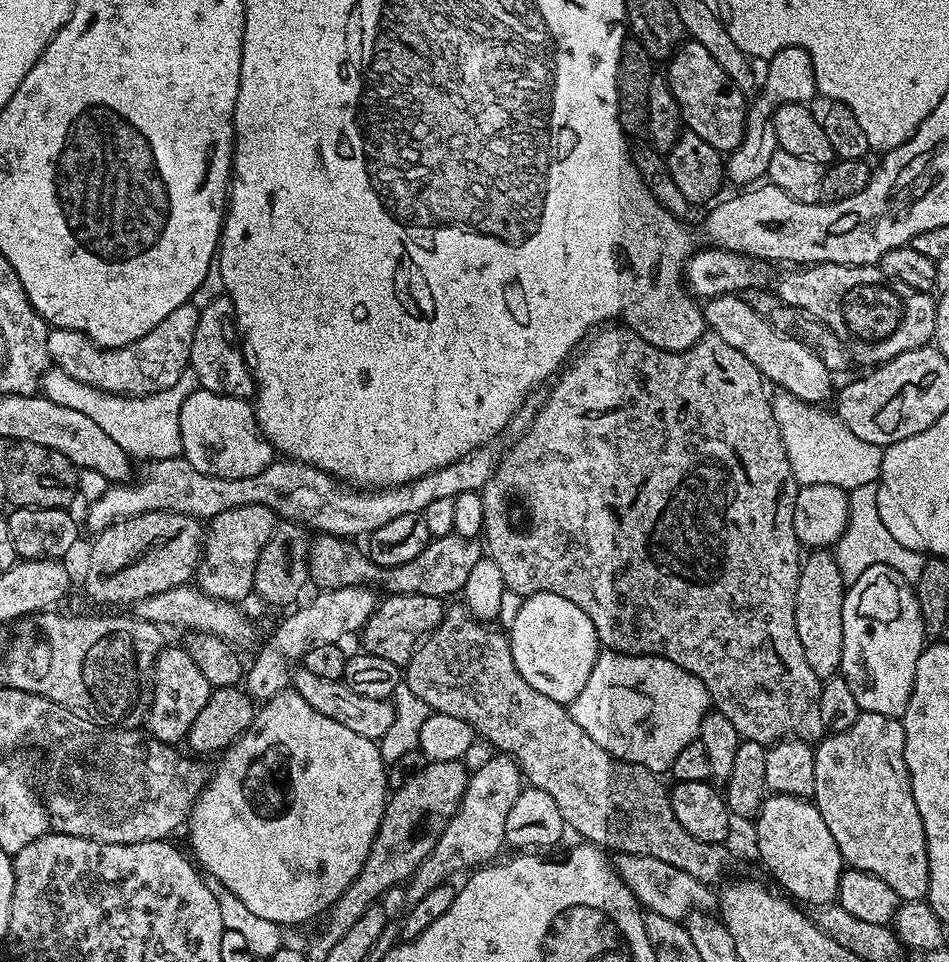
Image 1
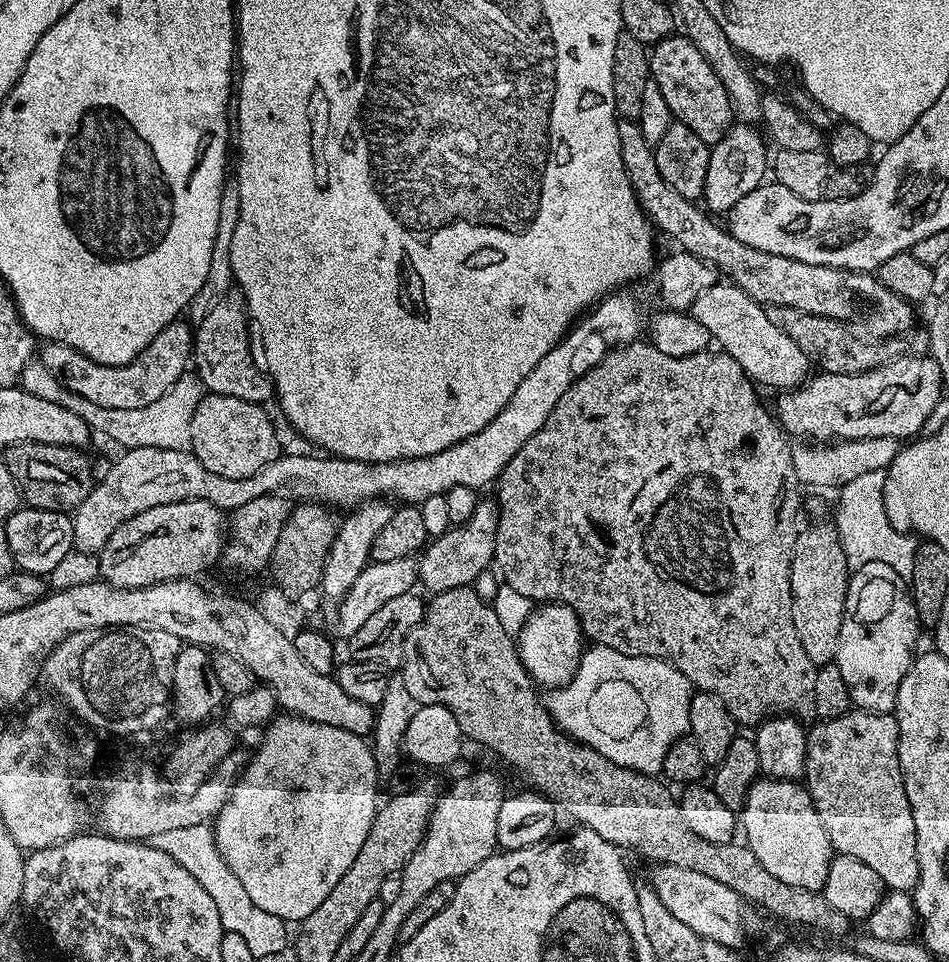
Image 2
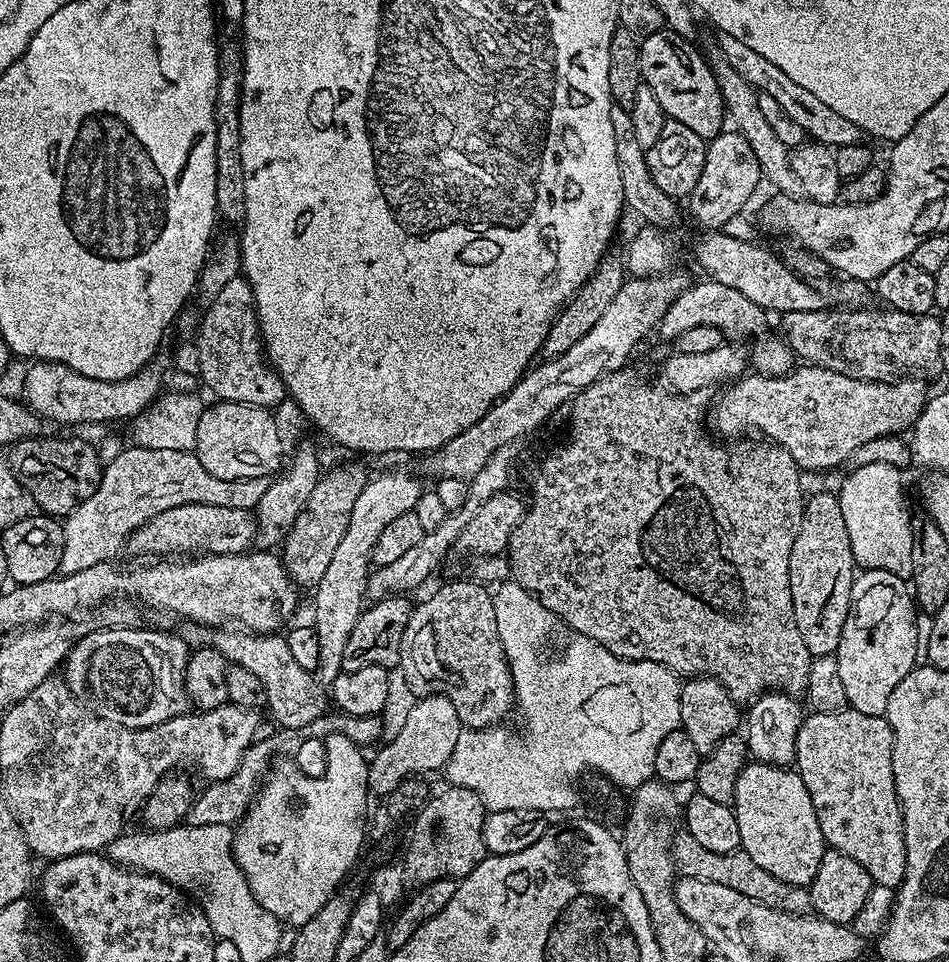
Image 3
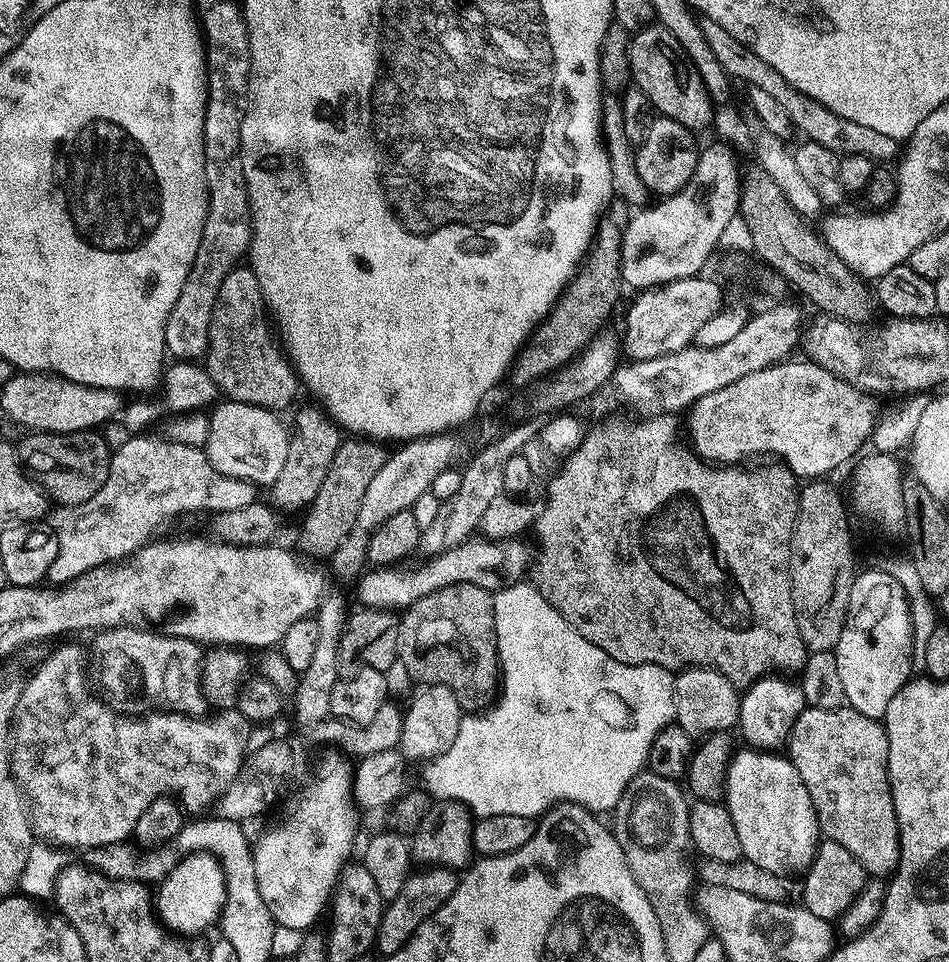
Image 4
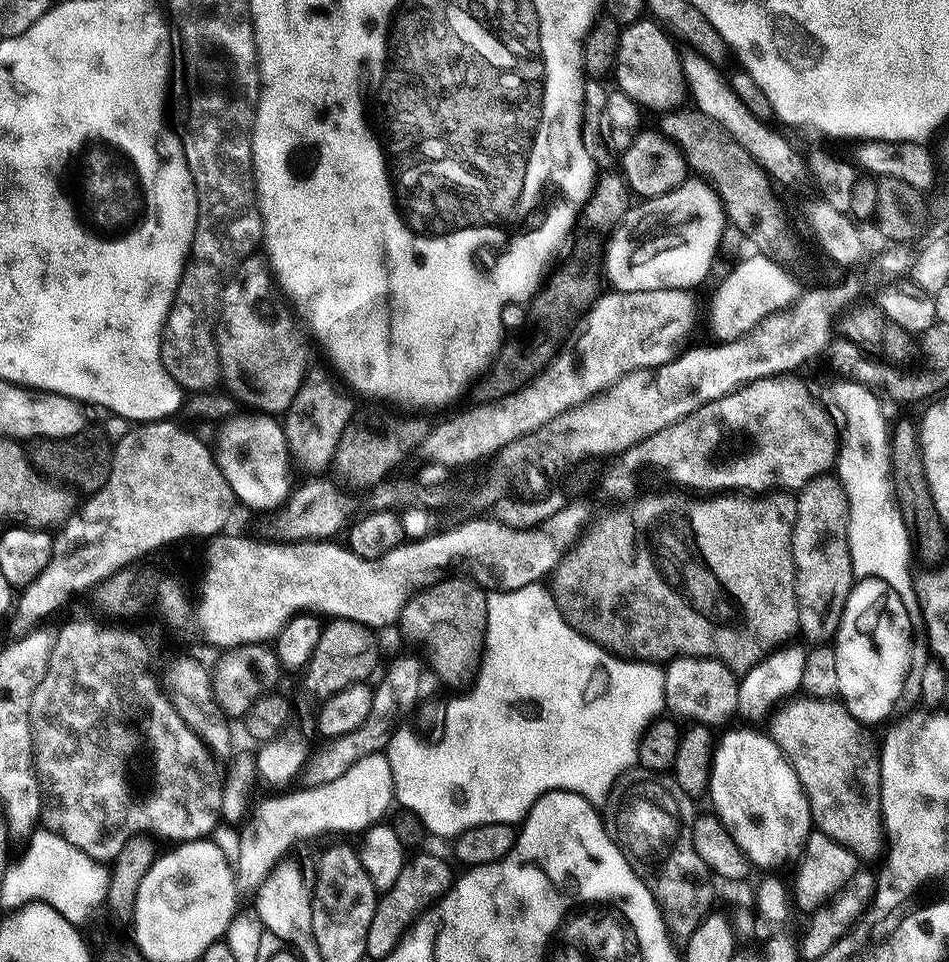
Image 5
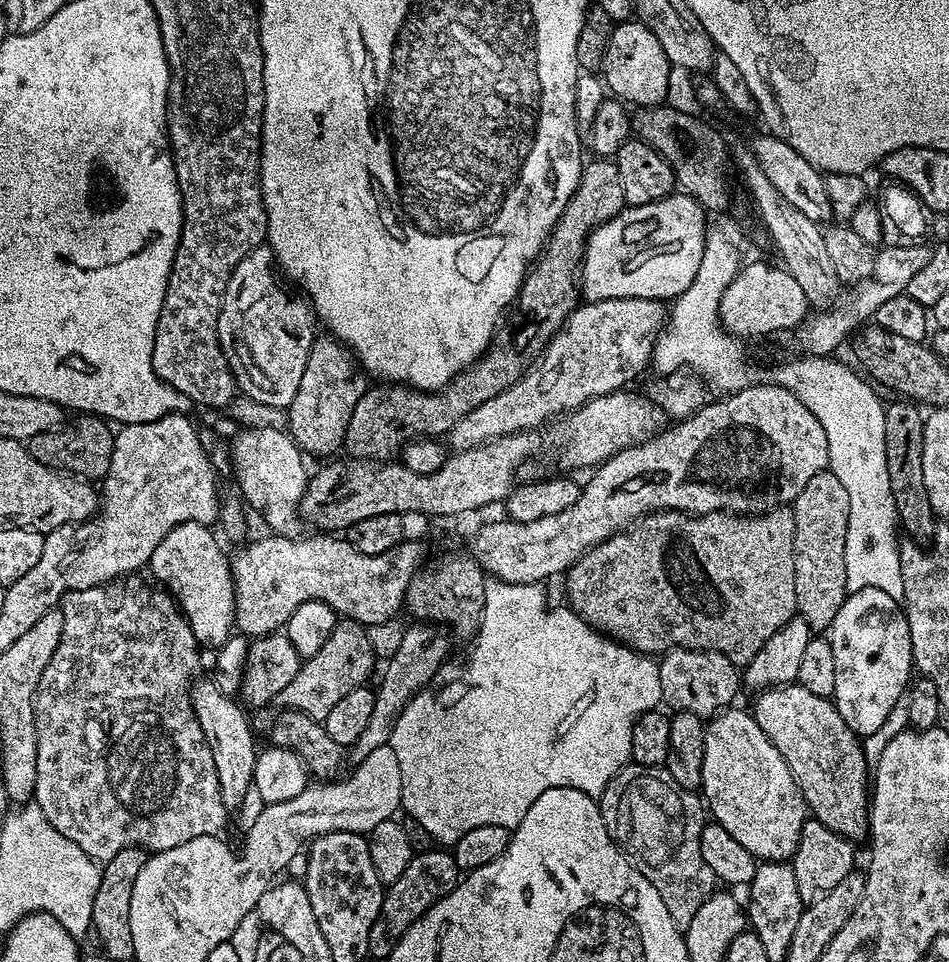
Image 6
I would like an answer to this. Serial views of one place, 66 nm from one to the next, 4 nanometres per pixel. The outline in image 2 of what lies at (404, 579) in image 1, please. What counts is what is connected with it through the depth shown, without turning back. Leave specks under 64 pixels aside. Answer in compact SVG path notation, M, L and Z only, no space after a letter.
M481 499L476 505L474 514L465 524L457 524L449 528L423 549L424 561L421 559L418 564L419 583L425 584L432 594L475 585L476 579L483 572L489 571L496 555L499 521L500 513L495 499Z

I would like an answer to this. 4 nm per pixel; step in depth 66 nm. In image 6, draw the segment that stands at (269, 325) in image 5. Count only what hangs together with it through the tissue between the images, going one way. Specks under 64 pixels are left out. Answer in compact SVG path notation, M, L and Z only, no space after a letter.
M268 246L254 248L239 262L237 266L239 272L232 277L224 315L221 316L220 344L229 369L236 380L237 389L254 402L286 410L294 402L294 394L298 394L298 385L302 383L302 373L306 370L312 343L318 335L318 317L307 299L299 300L298 297L291 296L280 285L281 277L274 267L275 264L276 255Z

